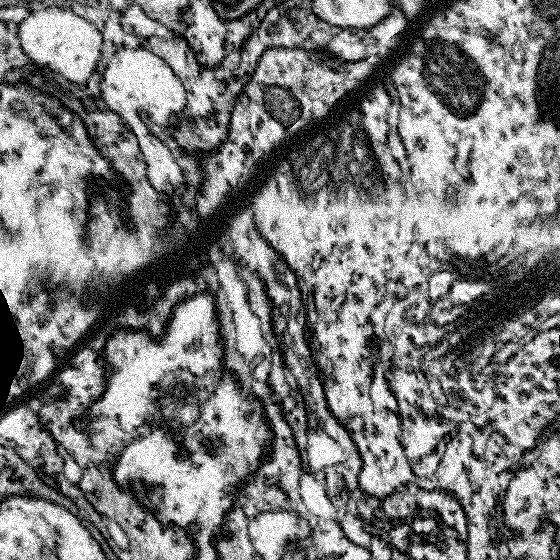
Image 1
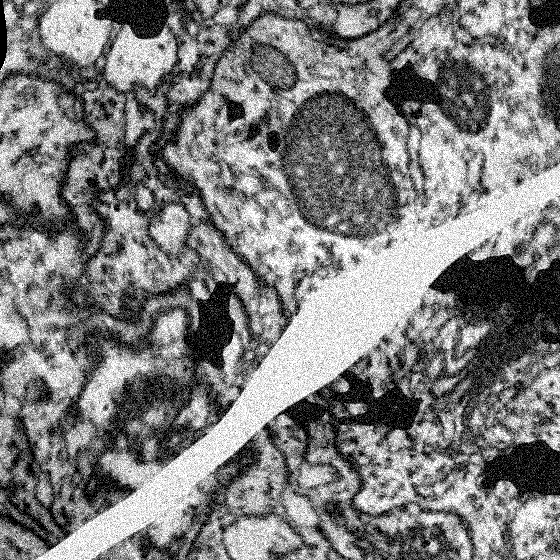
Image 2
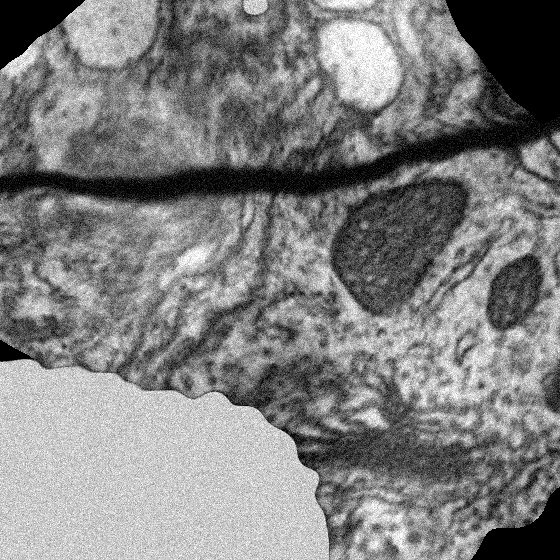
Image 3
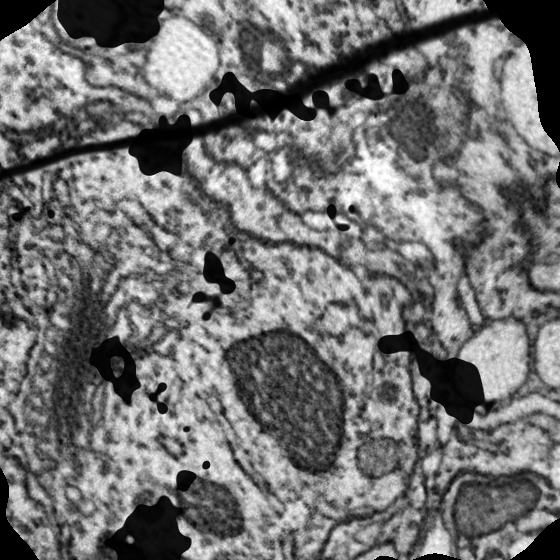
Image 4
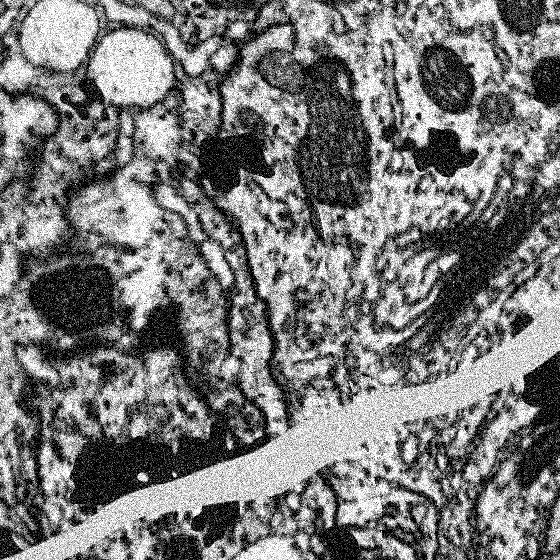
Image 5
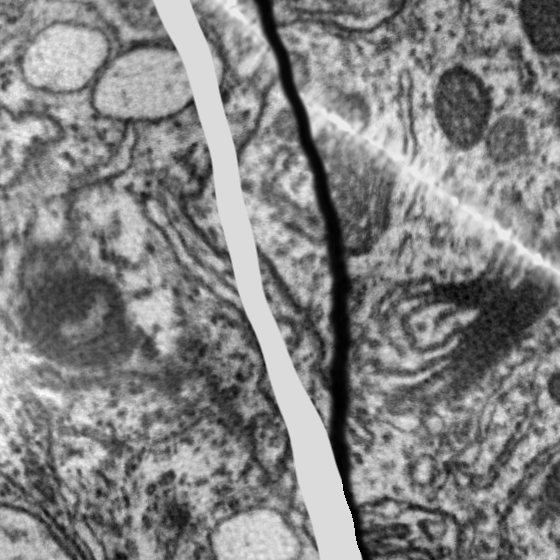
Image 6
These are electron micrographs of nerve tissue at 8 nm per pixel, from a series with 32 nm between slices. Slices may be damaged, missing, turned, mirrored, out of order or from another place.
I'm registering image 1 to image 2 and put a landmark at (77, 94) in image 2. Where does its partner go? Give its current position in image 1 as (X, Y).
(72, 113)

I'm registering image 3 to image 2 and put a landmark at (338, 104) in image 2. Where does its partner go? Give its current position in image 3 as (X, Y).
(454, 198)

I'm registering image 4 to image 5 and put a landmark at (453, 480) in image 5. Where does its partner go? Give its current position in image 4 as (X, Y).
(9, 196)

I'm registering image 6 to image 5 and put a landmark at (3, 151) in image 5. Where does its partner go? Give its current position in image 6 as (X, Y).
(9, 155)

